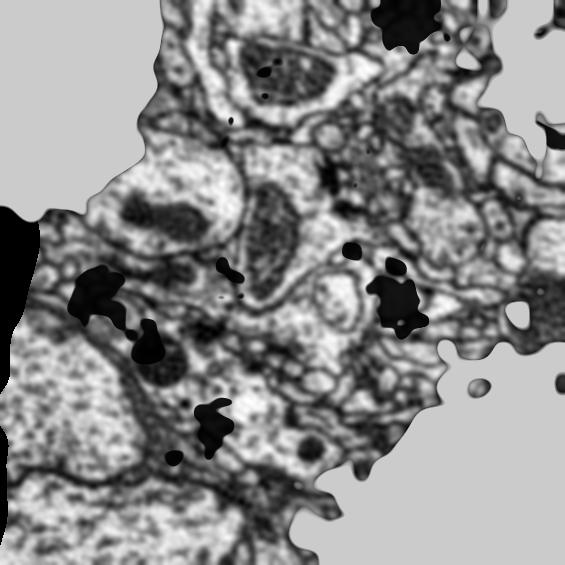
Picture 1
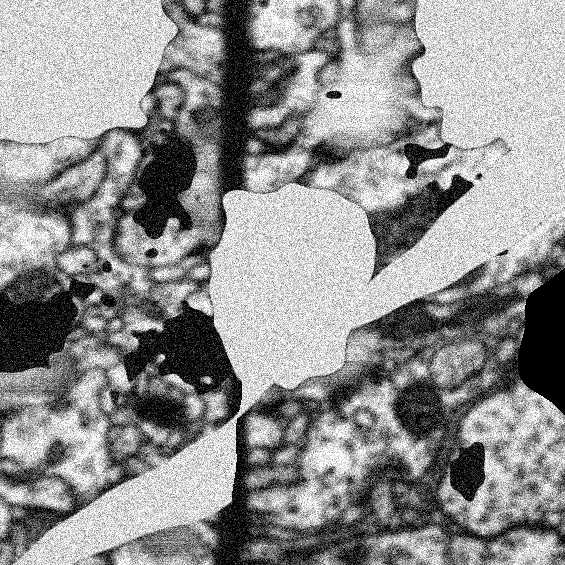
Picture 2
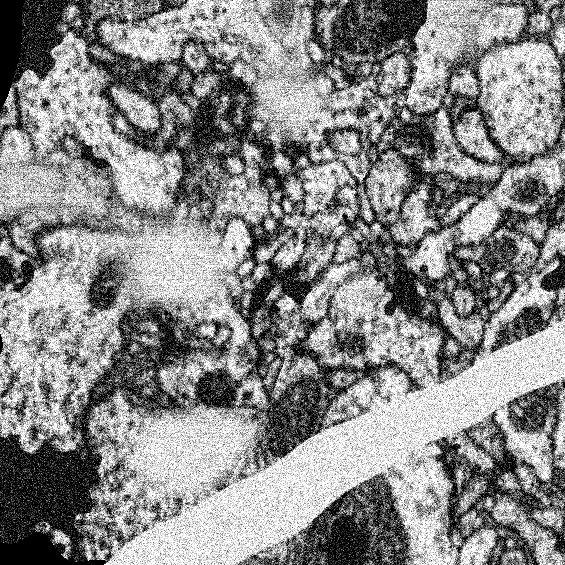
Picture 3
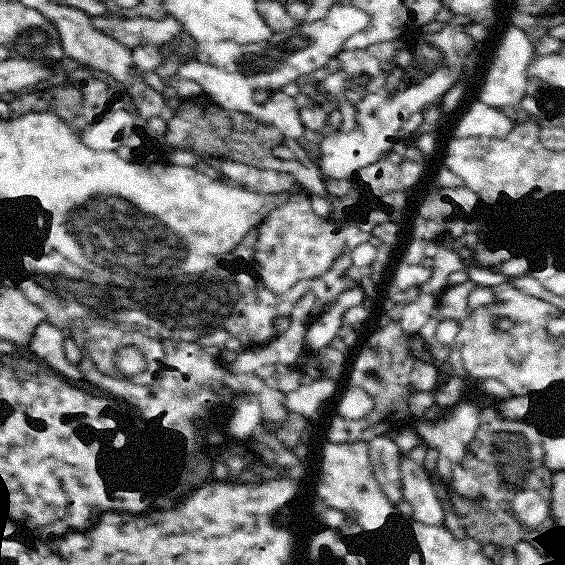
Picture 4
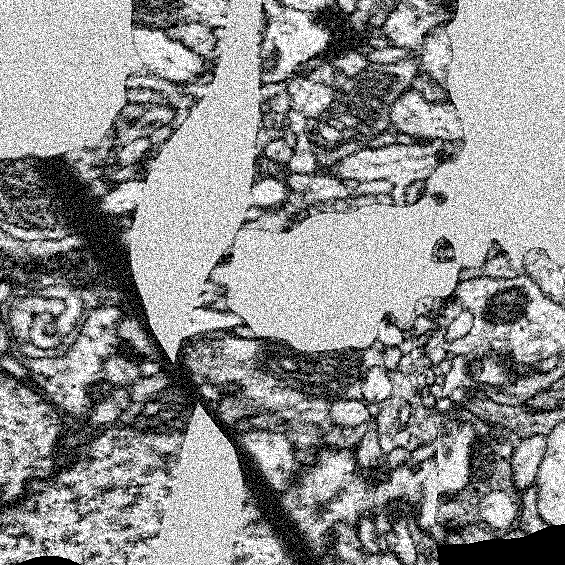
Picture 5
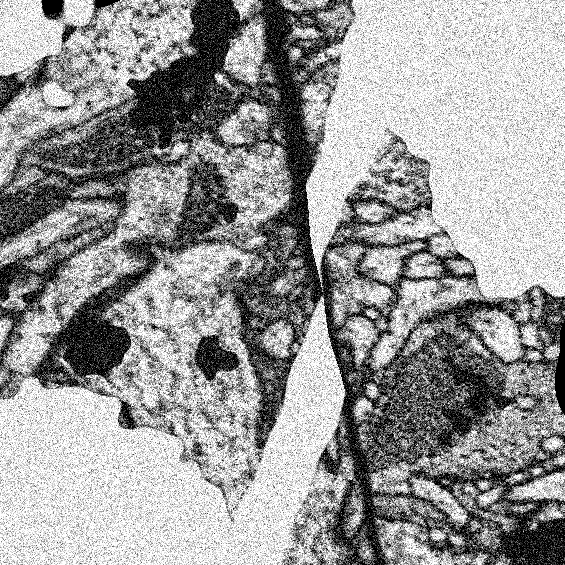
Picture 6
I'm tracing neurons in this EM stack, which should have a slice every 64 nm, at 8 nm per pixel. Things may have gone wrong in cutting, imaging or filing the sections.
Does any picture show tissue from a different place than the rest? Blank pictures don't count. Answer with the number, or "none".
6

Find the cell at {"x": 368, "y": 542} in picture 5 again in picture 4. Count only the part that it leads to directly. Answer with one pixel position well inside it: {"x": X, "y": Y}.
{"x": 385, "y": 454}

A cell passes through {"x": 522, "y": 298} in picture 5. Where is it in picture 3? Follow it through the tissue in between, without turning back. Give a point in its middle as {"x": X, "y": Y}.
{"x": 224, "y": 3}

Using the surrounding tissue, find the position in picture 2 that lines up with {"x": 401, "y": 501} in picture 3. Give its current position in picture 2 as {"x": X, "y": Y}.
{"x": 382, "y": 197}

